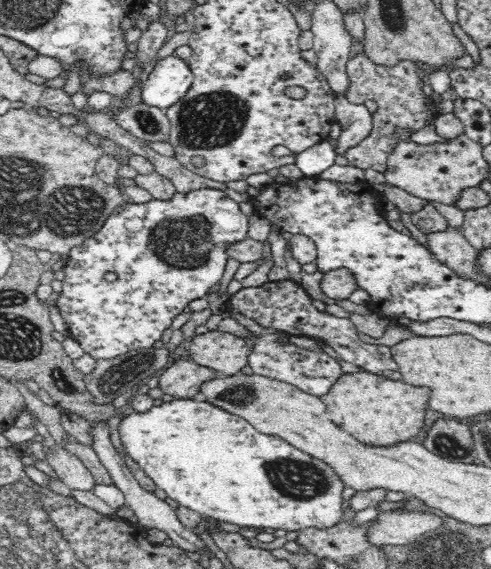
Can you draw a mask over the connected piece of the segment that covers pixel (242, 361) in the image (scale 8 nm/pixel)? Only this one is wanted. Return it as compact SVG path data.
M221 329L195 335L189 345L189 358L197 364L223 372L228 376L238 374L248 365L250 353L247 341Z

